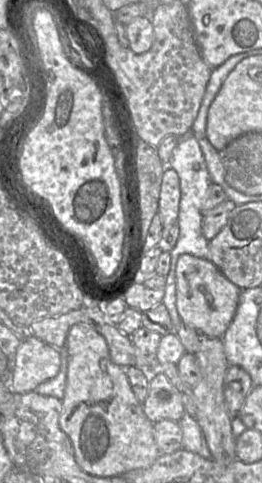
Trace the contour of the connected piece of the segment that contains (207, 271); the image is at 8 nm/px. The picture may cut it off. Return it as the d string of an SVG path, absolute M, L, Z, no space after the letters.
M181 255L176 263L176 307L180 317L202 335L222 338L229 327L242 289L228 280L208 259Z

